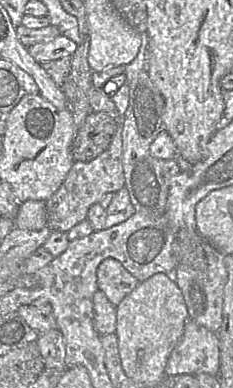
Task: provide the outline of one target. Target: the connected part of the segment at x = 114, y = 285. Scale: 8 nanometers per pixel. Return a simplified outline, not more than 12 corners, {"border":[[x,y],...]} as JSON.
{"border":[[113,258],[96,282],[114,306],[141,283]]}

